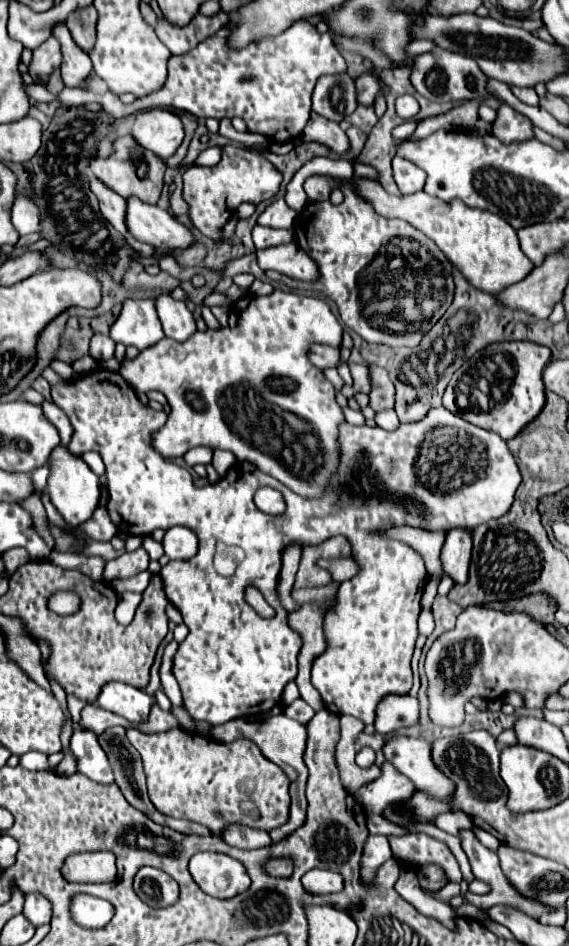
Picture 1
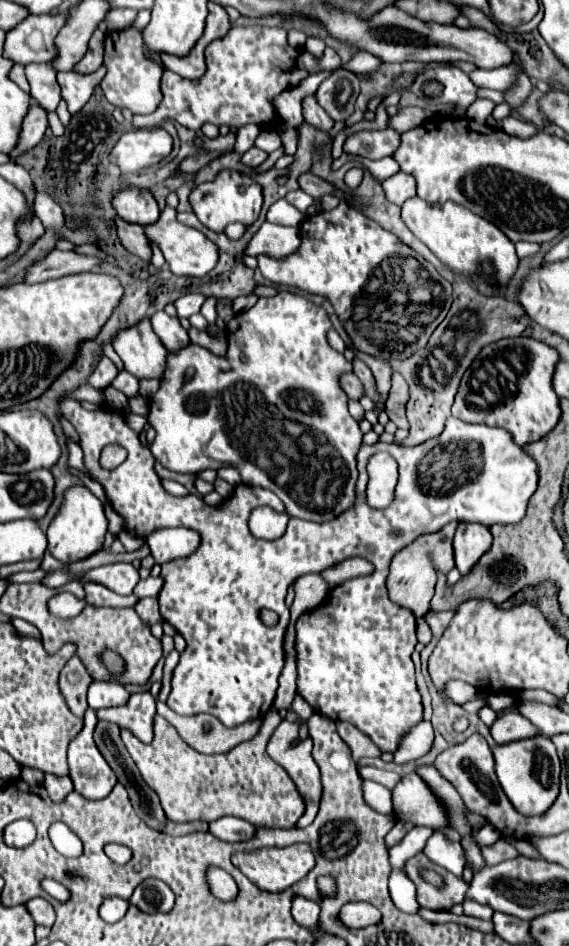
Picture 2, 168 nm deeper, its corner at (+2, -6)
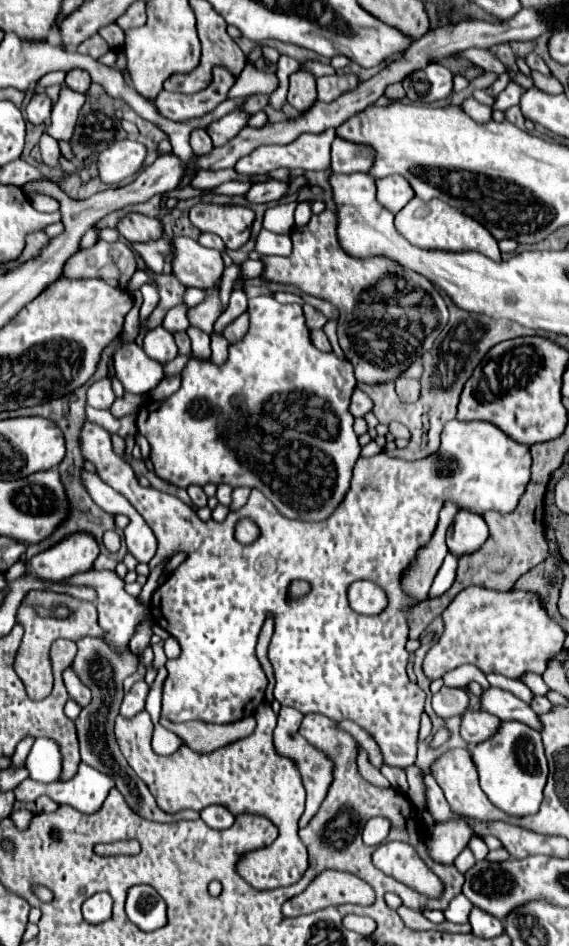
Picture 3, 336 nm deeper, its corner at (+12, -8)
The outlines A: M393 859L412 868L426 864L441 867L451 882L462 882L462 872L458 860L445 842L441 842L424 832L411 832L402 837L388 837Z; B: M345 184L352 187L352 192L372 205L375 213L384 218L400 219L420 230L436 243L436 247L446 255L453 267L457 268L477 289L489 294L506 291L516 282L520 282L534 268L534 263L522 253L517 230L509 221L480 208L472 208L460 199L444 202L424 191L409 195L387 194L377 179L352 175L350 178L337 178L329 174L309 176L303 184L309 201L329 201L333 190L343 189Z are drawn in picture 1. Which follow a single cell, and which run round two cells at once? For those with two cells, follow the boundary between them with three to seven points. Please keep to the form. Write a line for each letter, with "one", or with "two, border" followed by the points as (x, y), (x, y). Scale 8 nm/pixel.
A: one
B: one

